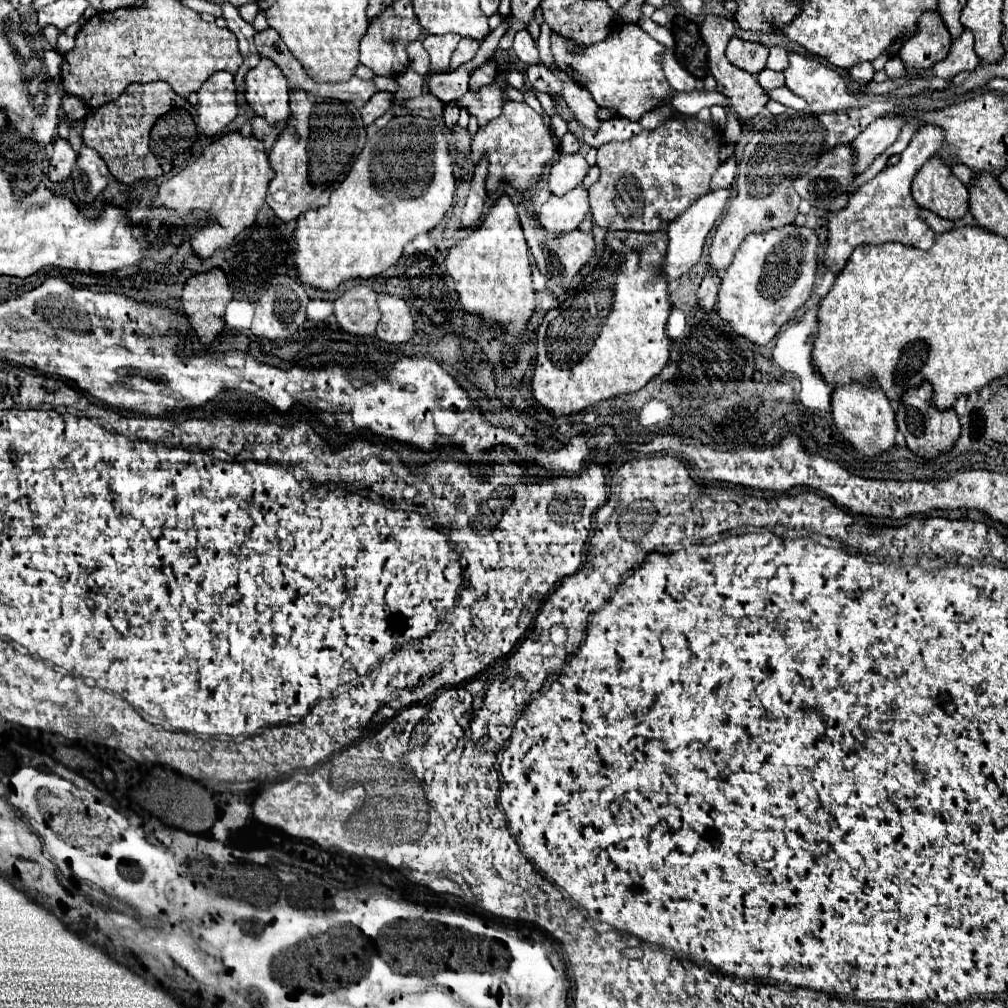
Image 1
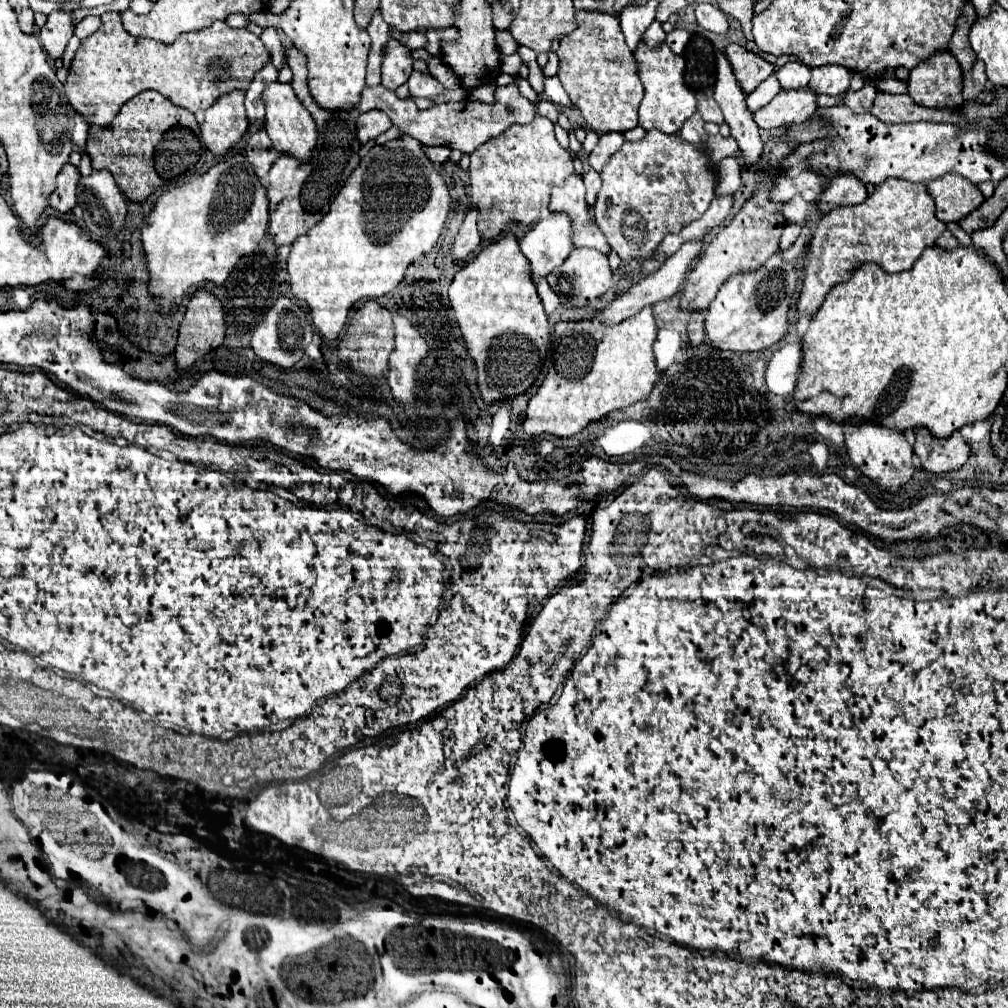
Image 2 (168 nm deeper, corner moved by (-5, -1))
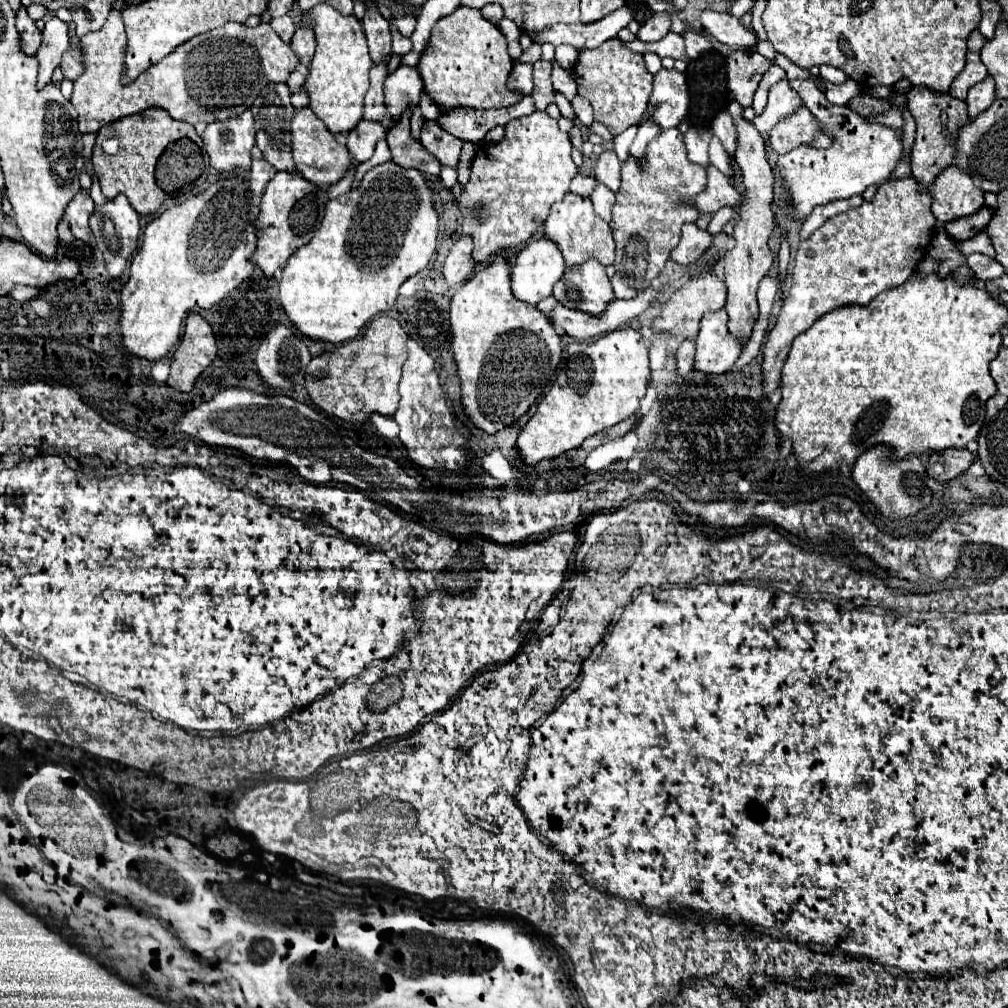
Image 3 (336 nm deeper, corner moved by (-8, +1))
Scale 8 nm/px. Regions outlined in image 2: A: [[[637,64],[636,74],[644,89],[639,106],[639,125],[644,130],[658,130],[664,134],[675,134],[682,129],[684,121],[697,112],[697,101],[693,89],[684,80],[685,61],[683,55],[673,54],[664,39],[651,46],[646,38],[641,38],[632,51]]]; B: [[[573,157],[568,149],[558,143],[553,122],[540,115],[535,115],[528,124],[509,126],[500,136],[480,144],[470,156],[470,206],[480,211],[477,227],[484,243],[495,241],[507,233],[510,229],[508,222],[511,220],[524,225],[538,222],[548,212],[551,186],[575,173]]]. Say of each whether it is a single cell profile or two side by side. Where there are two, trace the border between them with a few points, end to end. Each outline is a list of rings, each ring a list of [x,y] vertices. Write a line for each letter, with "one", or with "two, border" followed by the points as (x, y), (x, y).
A: one
B: one

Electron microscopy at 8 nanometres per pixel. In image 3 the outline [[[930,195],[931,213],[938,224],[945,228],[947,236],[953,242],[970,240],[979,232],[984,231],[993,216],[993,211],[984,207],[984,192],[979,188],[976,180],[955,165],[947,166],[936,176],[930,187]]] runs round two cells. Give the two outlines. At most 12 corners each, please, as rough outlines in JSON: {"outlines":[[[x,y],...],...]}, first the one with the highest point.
{"outlines":[[[947,166],[930,187],[943,226],[984,207],[969,174]],[[983,207],[943,227],[953,242],[984,231],[993,211]]]}

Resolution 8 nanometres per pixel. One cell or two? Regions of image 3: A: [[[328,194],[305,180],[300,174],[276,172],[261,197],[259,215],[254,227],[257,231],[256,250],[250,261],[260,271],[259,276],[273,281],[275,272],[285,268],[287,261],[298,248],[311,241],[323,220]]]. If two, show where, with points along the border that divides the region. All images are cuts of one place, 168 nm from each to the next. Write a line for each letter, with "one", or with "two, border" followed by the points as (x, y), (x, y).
A: one

